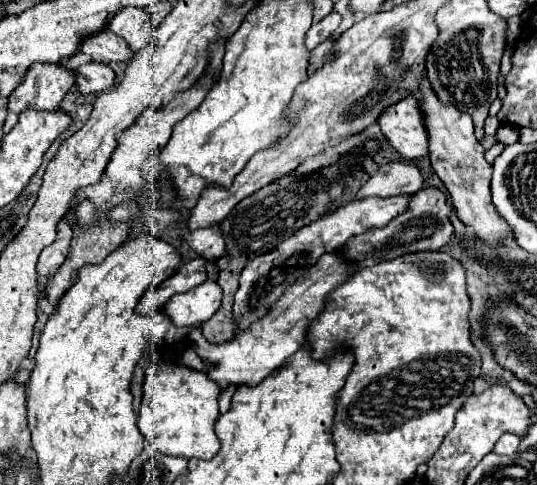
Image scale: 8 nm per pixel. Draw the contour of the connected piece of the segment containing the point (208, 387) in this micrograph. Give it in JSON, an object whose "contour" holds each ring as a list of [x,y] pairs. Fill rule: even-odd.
{"contour":[[[151,361],[145,368],[145,395],[139,413],[139,429],[147,443],[165,455],[209,461],[219,453],[219,439],[213,431],[215,419],[219,417],[217,397],[217,383],[203,371]]]}

